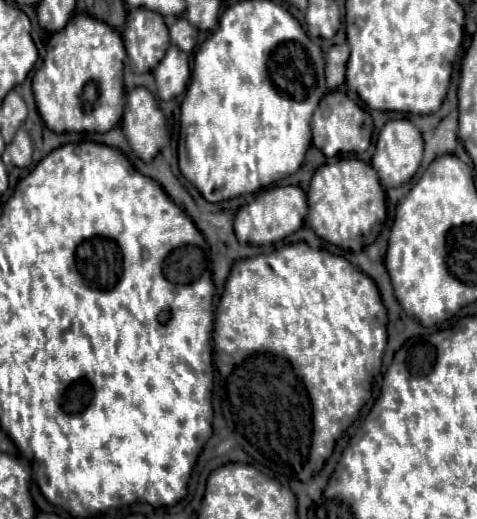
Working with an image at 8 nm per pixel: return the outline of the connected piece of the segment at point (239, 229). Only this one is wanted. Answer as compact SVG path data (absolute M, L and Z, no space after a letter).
M298 185L270 187L270 189L260 191L252 203L238 209L238 213L234 217L234 233L240 243L250 243L250 245L276 243L276 241L288 237L290 233L298 231L304 223L306 213L308 213L306 195Z

